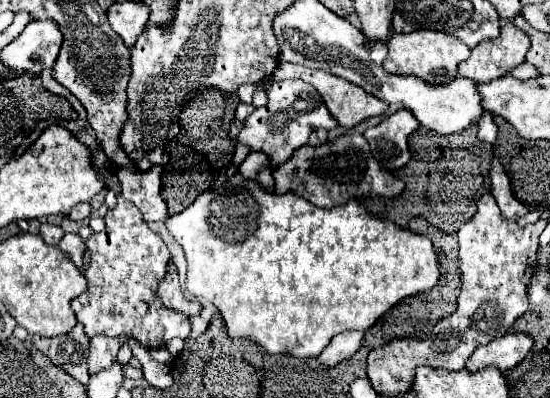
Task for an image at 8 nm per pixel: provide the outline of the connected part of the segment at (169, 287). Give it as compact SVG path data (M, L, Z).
M169 265L167 275L163 277L163 281L159 285L159 297L161 297L165 307L181 311L181 313L185 313L189 317L201 313L201 305L199 303L191 303L191 301L187 301L183 297L181 289L179 289L179 275L177 275L177 269L173 265Z

